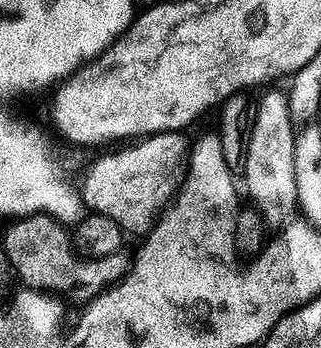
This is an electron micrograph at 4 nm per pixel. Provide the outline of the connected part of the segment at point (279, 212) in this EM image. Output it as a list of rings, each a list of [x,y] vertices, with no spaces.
[[[267,92],[254,105],[253,131],[246,151],[243,178],[253,200],[252,205],[260,211],[268,225],[279,226],[289,220],[298,207],[296,198],[295,138],[297,129],[291,123],[291,101],[288,93]]]

